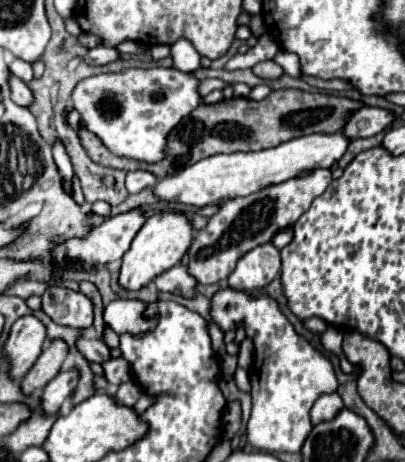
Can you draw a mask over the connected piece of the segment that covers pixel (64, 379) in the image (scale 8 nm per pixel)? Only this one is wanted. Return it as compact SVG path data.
M77 368L59 372L43 390L43 396L41 396L43 398L43 402L41 402L43 410L47 414L55 414L61 408L63 400L75 390L77 382L79 382L79 370Z

